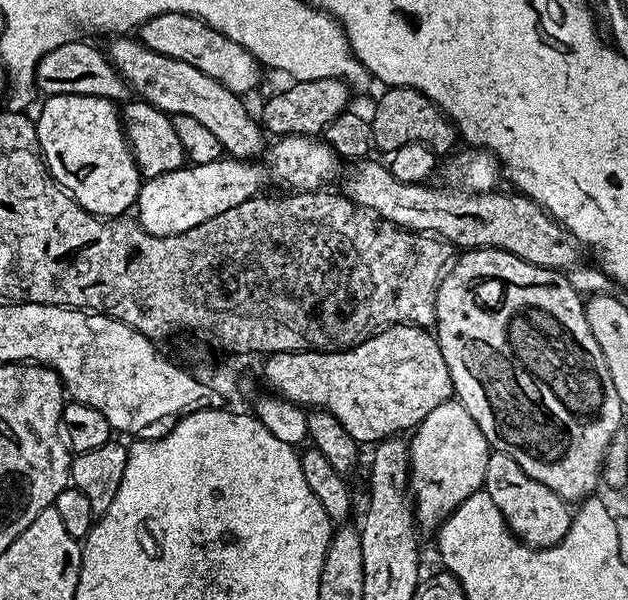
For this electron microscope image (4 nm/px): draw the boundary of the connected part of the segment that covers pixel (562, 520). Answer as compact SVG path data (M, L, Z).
M500 450L491 453L489 464L485 464L483 489L493 496L493 504L497 504L504 523L522 543L536 548L556 546L565 532L569 532L572 507L561 496L557 496L553 488L545 488L541 480L533 480L533 476L525 473L521 464L513 460L513 456Z

